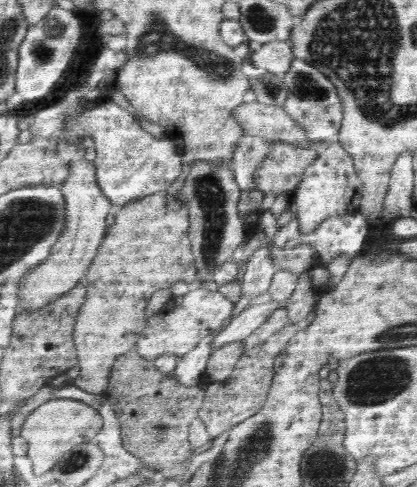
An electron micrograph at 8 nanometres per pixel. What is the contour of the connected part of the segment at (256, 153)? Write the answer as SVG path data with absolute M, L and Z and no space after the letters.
M244 137L236 151L234 151L234 173L236 173L236 183L240 185L242 190L258 190L254 179L256 167L260 167L258 163L262 163L267 157L270 141L264 139L256 139L256 137Z

